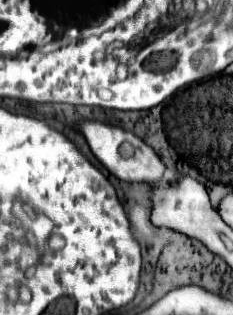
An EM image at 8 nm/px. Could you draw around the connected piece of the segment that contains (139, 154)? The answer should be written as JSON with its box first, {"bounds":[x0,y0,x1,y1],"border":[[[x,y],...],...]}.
{"bounds":[80,121,164,183],"border":[[[84,121],[80,123],[80,131],[84,133],[94,157],[120,181],[126,183],[158,183],[164,175],[164,163],[162,159],[156,155],[156,151],[146,145],[140,137],[136,137],[130,131],[124,131],[120,127],[112,127],[106,123],[98,123],[98,121]]]}

